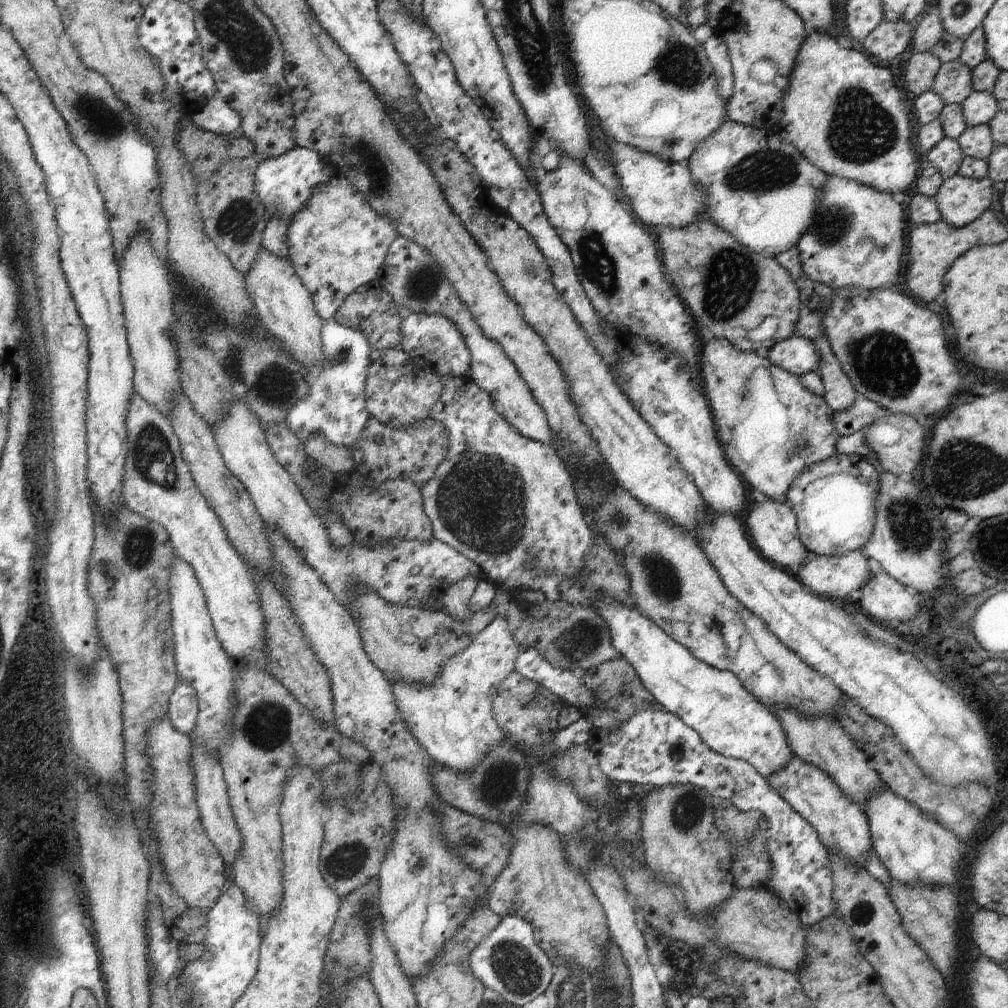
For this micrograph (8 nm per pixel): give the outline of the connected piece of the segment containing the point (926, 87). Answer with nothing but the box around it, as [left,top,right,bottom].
[904,51,940,97]

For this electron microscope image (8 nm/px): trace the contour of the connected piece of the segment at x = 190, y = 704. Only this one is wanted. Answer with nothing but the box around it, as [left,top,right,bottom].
[168,679,198,736]

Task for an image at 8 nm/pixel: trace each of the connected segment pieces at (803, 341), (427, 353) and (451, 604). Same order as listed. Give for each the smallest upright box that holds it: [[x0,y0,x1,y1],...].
[[763,335,819,376],[401,313,471,377],[443,577,477,620]]

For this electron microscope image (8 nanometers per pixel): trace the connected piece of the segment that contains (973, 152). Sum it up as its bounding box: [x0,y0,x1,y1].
[957,124,996,160]

